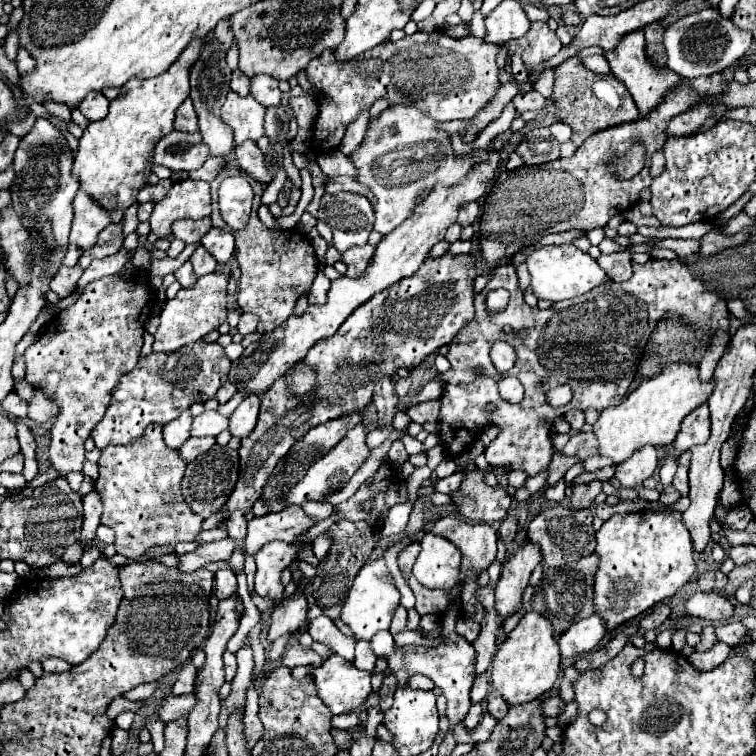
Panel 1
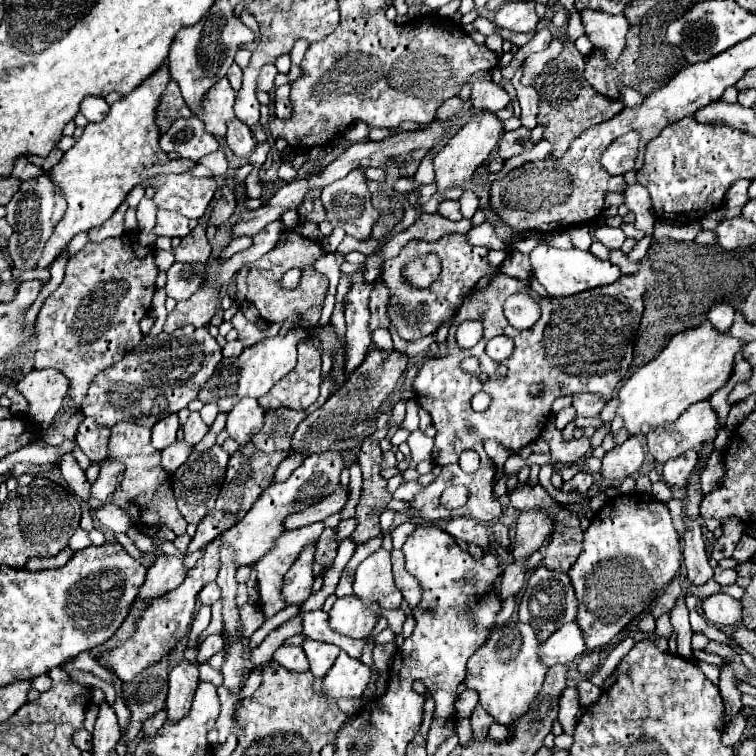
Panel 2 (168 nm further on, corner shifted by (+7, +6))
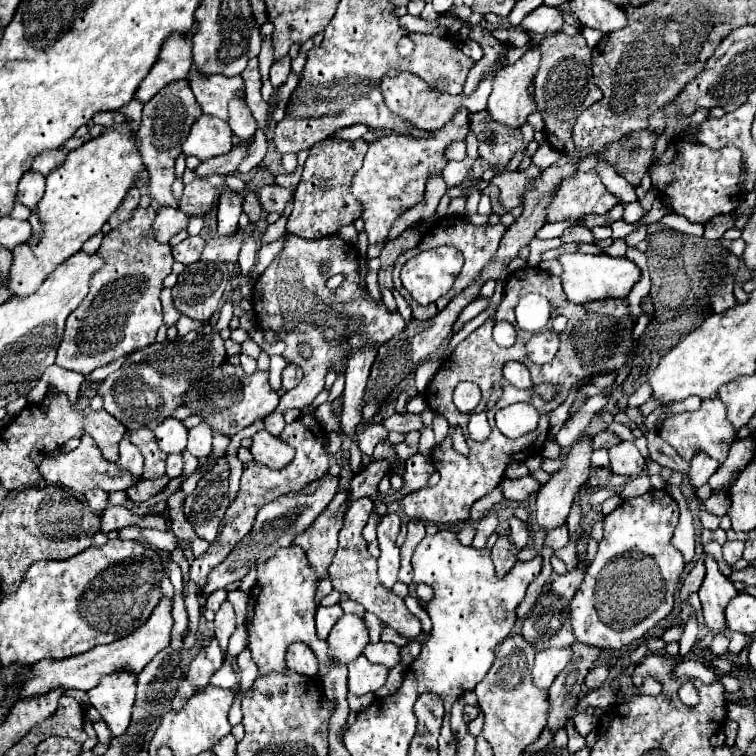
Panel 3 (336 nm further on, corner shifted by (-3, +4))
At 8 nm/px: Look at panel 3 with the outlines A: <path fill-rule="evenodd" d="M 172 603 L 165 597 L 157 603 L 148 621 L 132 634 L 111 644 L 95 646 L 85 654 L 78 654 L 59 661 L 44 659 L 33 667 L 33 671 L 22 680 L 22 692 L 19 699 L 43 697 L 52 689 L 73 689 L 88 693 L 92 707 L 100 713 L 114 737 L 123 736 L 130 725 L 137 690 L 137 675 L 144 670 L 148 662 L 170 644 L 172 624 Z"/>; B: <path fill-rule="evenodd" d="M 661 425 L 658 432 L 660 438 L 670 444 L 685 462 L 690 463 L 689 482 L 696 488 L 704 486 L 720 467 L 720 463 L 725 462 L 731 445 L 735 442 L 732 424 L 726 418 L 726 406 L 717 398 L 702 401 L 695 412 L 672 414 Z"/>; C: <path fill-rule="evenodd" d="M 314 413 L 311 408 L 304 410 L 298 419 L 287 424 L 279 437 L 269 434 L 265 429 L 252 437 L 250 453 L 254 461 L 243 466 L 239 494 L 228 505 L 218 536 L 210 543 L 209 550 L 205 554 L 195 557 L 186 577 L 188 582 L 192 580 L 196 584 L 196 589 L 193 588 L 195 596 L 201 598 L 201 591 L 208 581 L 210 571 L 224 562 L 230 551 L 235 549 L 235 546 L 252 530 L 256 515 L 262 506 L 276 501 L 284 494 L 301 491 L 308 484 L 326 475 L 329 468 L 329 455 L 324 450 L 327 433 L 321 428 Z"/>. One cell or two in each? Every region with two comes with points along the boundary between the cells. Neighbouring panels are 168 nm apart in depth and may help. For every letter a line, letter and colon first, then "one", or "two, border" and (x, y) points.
A: two, border (136, 675), (125, 668), (119, 669), (103, 676), (88, 692)
B: two, border (690, 462), (699, 451), (703, 451), (719, 463)
C: two, border (278, 437), (294, 450), (291, 460), (282, 469), (275, 470), (254, 461)

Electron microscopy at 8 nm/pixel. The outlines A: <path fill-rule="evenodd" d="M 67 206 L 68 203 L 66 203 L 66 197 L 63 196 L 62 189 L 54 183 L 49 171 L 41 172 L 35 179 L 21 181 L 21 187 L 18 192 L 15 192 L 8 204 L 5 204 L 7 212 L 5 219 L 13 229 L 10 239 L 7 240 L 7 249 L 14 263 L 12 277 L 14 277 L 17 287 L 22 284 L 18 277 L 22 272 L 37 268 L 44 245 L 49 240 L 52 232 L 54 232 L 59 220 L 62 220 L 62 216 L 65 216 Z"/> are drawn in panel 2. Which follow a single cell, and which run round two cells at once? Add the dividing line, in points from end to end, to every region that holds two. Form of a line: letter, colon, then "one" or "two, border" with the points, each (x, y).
A: one

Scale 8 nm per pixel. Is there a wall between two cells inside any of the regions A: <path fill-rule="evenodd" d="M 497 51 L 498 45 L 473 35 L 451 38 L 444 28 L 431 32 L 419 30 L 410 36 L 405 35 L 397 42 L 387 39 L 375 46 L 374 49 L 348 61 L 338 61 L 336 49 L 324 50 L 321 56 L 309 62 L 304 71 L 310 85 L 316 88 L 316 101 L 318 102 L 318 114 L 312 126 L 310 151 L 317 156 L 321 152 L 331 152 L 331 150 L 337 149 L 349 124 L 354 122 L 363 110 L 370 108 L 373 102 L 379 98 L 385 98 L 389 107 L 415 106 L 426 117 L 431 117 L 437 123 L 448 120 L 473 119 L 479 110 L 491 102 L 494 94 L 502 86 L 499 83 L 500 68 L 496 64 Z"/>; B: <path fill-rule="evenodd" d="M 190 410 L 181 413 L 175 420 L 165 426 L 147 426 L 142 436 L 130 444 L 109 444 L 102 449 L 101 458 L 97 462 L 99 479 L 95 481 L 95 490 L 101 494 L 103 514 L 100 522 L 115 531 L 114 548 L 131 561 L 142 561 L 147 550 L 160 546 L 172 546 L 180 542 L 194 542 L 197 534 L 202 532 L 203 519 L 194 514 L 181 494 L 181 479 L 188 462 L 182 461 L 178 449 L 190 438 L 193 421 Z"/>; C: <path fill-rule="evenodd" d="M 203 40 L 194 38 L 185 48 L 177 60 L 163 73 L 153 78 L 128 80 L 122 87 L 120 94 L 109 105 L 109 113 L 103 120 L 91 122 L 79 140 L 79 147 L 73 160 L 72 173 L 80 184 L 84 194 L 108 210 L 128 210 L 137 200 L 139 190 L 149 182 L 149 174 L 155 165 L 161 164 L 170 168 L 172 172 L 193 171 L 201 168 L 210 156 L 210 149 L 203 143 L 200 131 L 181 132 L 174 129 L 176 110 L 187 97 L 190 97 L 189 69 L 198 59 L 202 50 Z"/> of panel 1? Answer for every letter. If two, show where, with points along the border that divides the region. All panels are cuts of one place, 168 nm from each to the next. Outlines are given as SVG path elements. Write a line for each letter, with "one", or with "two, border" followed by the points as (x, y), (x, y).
A: one
B: two, border (162, 427), (163, 441), (170, 448), (177, 450)
C: two, border (174, 129), (167, 133), (154, 147), (152, 156), (154, 165)

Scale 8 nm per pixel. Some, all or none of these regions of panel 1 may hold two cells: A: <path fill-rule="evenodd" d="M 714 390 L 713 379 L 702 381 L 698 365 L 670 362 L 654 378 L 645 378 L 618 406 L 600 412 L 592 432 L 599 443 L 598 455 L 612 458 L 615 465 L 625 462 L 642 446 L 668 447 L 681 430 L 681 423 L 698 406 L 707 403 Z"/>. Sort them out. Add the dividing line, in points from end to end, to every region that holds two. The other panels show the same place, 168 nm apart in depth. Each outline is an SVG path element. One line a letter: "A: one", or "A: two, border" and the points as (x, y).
A: one

